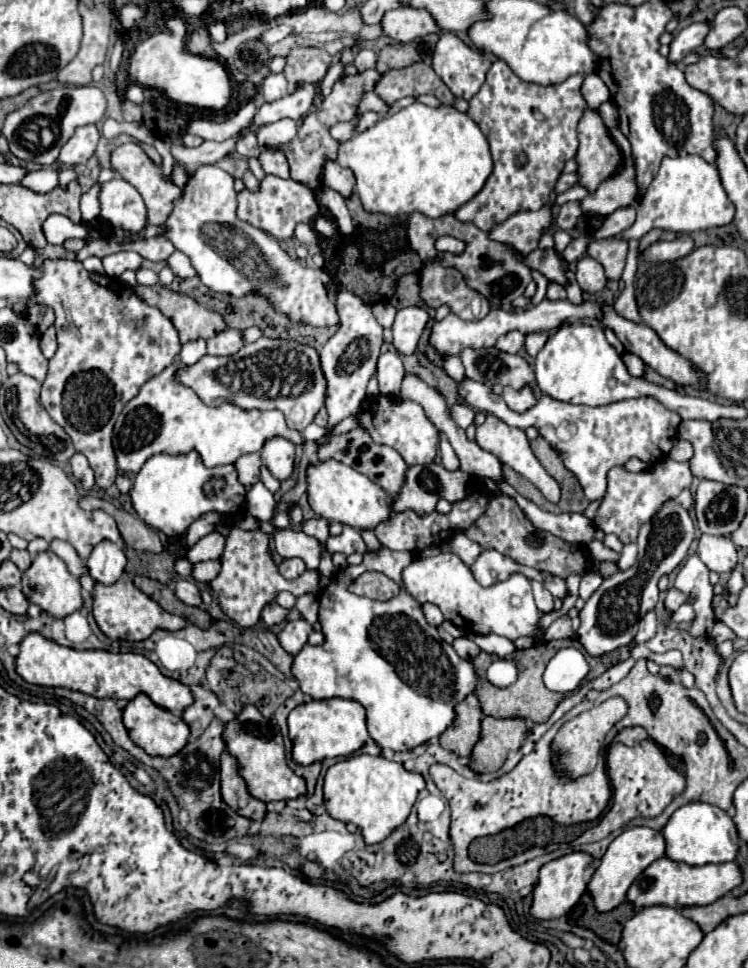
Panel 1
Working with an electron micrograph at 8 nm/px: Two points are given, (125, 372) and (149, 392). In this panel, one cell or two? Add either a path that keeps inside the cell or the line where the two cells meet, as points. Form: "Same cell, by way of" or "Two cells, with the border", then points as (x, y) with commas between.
Two cells, with the border (117, 465), (112, 445), (112, 433), (116, 419), (123, 411), (125, 404), (135, 398), (139, 393), (139, 388), (147, 380), (154, 378), (177, 360)

